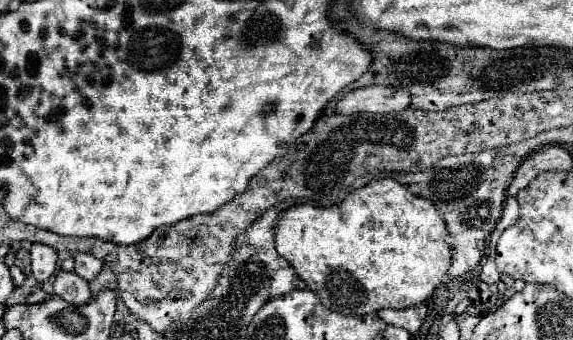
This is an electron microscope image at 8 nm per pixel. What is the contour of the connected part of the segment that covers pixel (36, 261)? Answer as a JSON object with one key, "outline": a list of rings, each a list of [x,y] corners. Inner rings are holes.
{"outline":[[[32,244],[30,256],[32,256],[32,276],[38,282],[46,282],[54,274],[56,264],[58,264],[58,256],[54,248],[46,244]]]}

